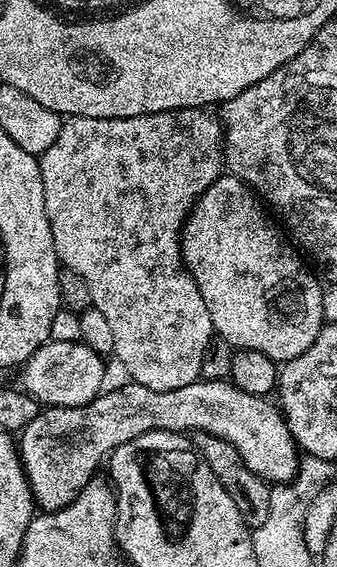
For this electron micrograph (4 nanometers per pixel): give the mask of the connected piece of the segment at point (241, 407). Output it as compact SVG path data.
M133 380L128 385L120 385L117 389L109 388L101 392L90 403L82 407L44 407L37 412L34 419L18 433L20 461L24 464L24 474L32 488L32 500L41 510L61 509L70 504L74 498L97 476L96 468L105 464L106 458L113 449L130 439L138 439L146 431L165 429L171 433L187 434L189 431L206 431L210 435L218 435L218 439L226 439L238 455L242 455L242 463L254 471L262 480L269 483L283 483L292 480L300 470L301 450L296 444L294 435L288 426L288 420L279 404L268 397L250 395L233 385L231 380L206 381L198 380L186 387L178 387L174 391L150 391L150 387L142 387Z

